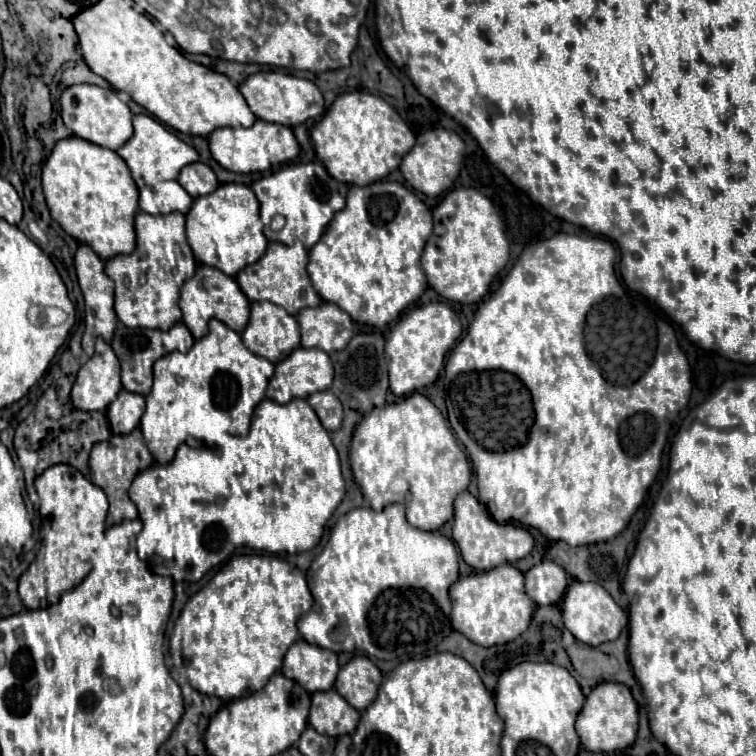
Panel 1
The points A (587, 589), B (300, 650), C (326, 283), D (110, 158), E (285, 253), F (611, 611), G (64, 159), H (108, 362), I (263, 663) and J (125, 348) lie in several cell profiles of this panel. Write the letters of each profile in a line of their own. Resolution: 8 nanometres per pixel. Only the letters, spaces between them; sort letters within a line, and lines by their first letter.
A F
B
C
D G
E
H
I
J

